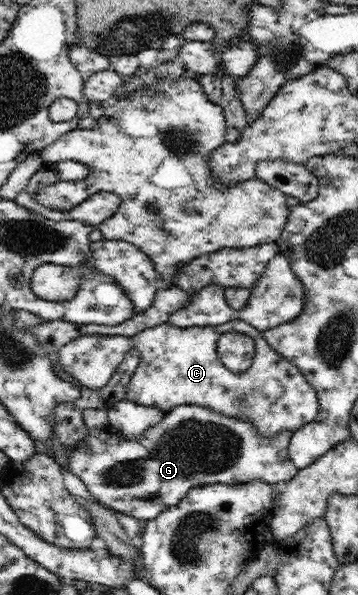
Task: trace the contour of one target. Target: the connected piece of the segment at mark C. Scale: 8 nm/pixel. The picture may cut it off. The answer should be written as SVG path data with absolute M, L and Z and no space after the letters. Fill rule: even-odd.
M232 319L220 326L193 326L180 328L166 322L161 322L133 336L134 344L140 351L141 359L126 386L126 399L144 406L156 406L170 412L175 406L195 404L205 406L224 415L236 418L248 418L258 433L265 437L273 437L283 430L298 430L305 424L312 422L319 413L319 402L316 390L306 381L292 362L286 360L282 354L274 350L263 337L263 332L240 319ZM229 332L244 333L255 342L255 356L250 369L243 374L234 374L223 366L217 355L217 342L221 334Z

